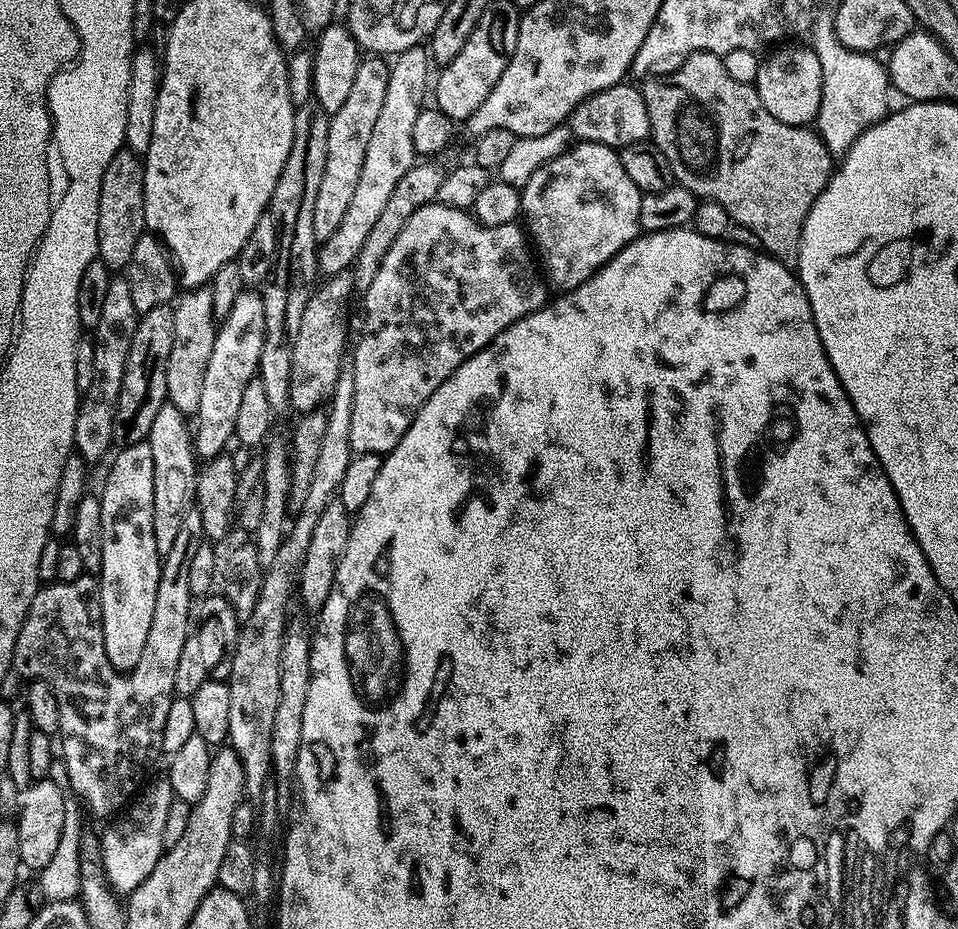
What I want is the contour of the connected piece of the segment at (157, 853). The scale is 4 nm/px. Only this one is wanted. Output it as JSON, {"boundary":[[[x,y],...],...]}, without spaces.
{"boundary":[[[161,778],[148,793],[146,792],[135,801],[135,804],[137,803],[136,809],[117,828],[111,829],[109,827],[102,839],[104,874],[108,877],[109,884],[120,894],[133,892],[152,873],[154,866],[165,851],[163,844],[164,823],[174,799],[171,782],[167,778]]]}

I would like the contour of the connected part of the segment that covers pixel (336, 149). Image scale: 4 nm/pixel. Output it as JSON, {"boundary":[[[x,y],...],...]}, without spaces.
{"boundary":[[[374,54],[363,59],[350,96],[346,102],[342,103],[342,108],[333,113],[327,121],[328,153],[324,159],[322,182],[318,186],[314,202],[314,232],[317,241],[328,240],[338,231],[340,223],[346,218],[346,212],[350,210],[354,202],[354,190],[358,190],[358,184],[362,178],[362,170],[370,146],[370,136],[374,134],[378,114],[382,114],[382,106],[386,102],[386,96],[378,96],[378,94],[374,96],[374,92],[376,92],[378,80],[388,78],[389,67],[387,59],[379,58]]]}

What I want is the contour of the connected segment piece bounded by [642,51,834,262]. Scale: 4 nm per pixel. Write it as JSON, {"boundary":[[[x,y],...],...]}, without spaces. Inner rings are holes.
{"boundary":[[[691,52],[673,72],[651,77],[645,84],[642,91],[652,123],[650,136],[659,147],[670,149],[673,177],[701,197],[719,201],[733,222],[745,224],[764,243],[763,251],[778,260],[795,261],[806,218],[834,171],[834,157],[819,135],[808,126],[778,122],[762,104],[755,83],[732,78],[714,52]]]}

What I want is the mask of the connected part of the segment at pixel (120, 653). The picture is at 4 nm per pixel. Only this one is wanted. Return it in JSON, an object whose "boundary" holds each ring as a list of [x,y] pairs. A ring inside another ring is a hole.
{"boundary":[[[98,580],[98,583],[106,654],[117,671],[127,671],[137,664],[145,648],[157,594],[152,592],[152,580]]]}

